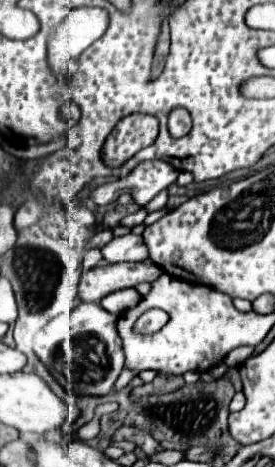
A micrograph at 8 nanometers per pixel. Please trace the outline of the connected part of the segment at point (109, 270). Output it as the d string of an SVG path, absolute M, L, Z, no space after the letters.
M113 263L95 267L83 273L79 295L85 303L99 303L105 295L135 287L139 283L153 283L163 271L151 263Z

